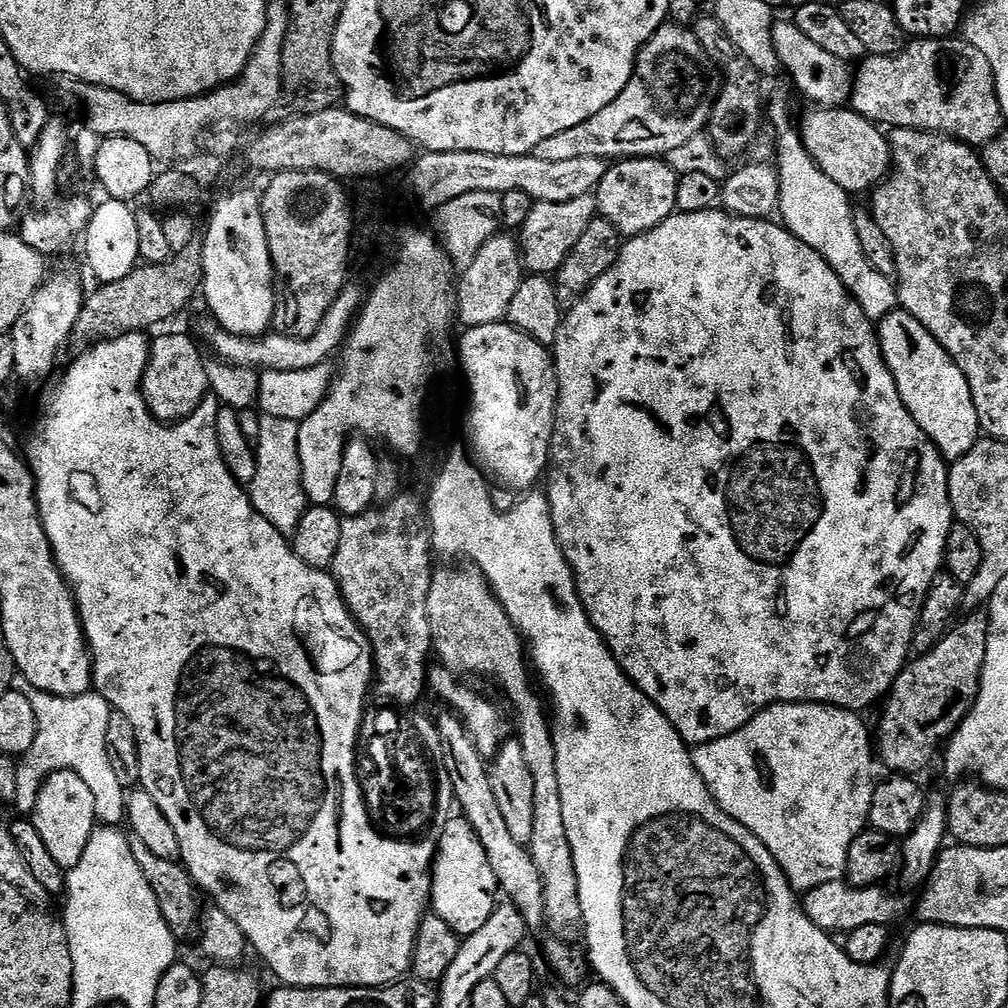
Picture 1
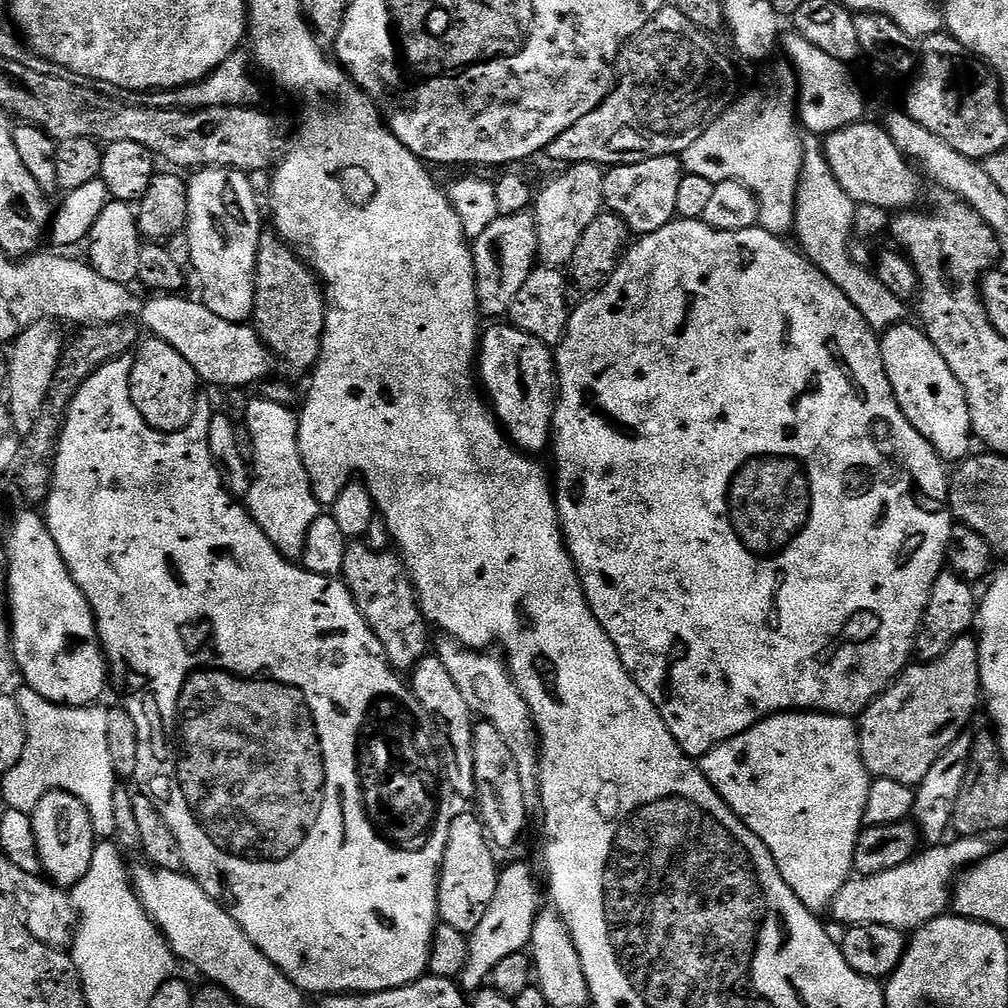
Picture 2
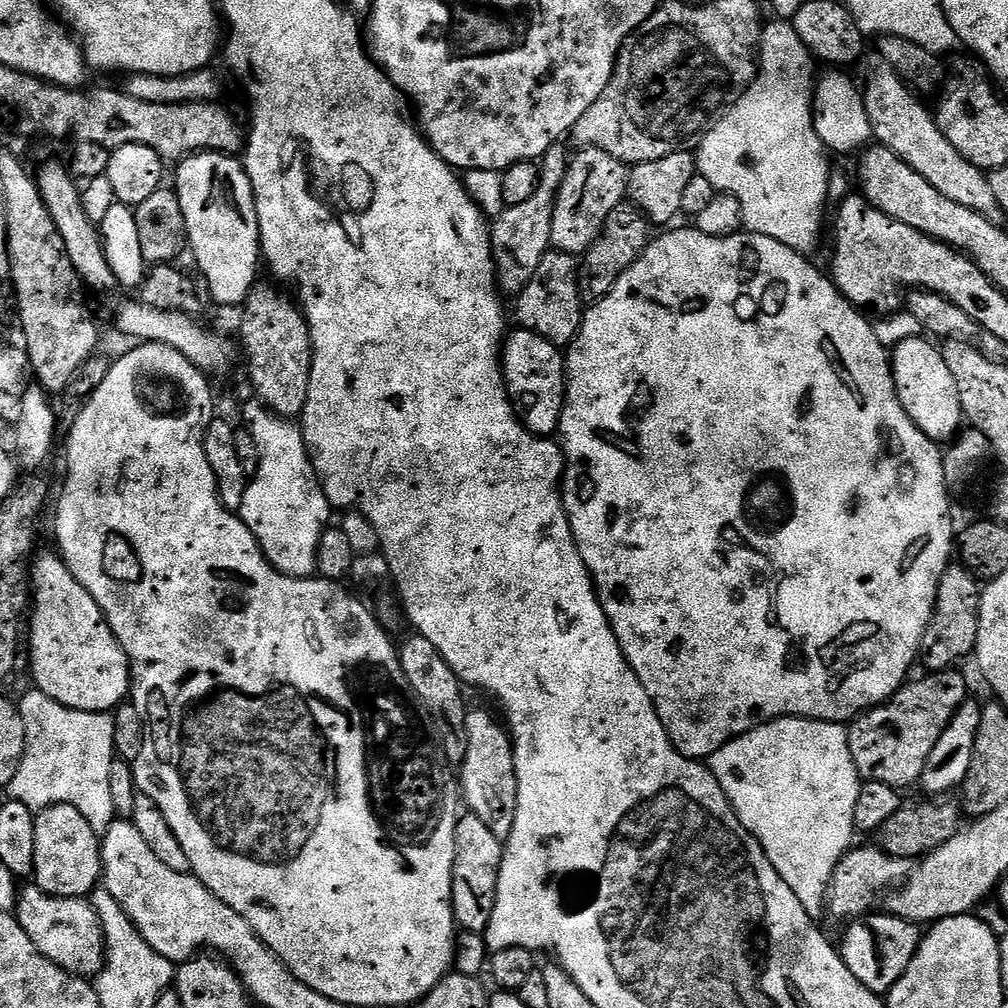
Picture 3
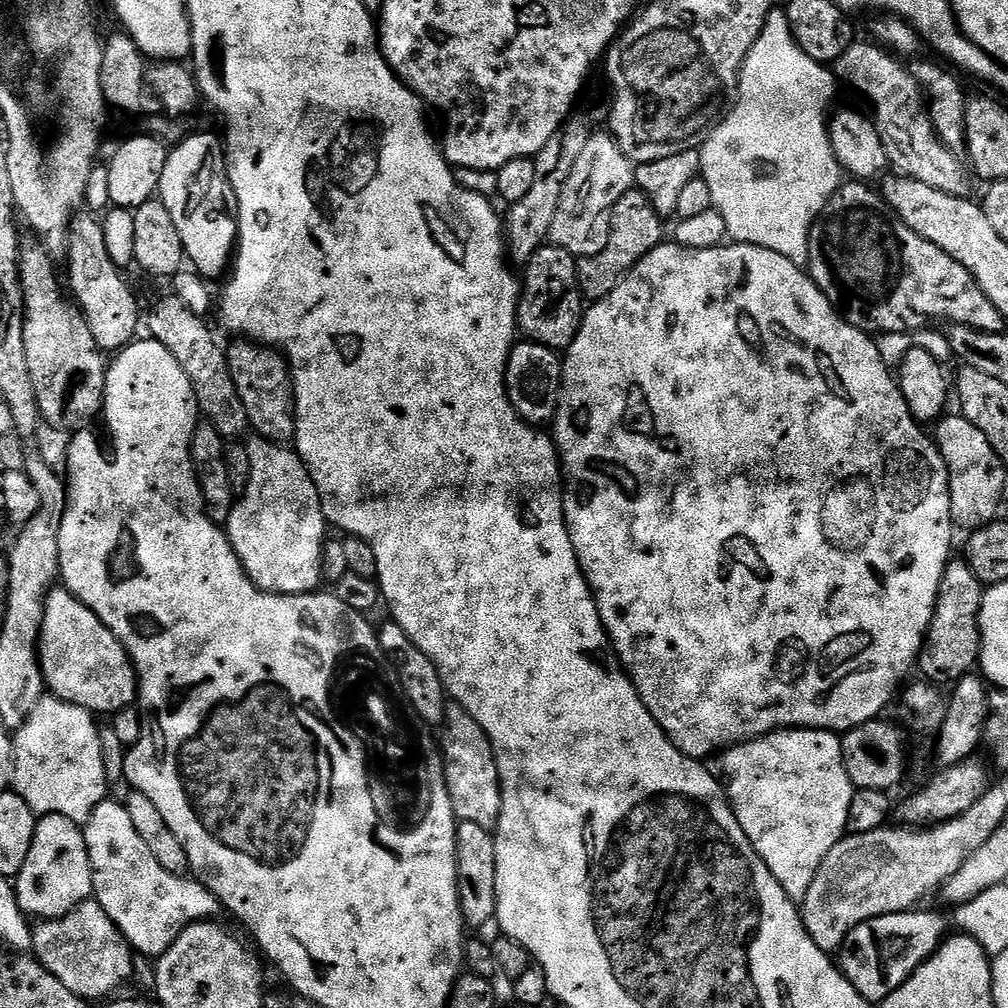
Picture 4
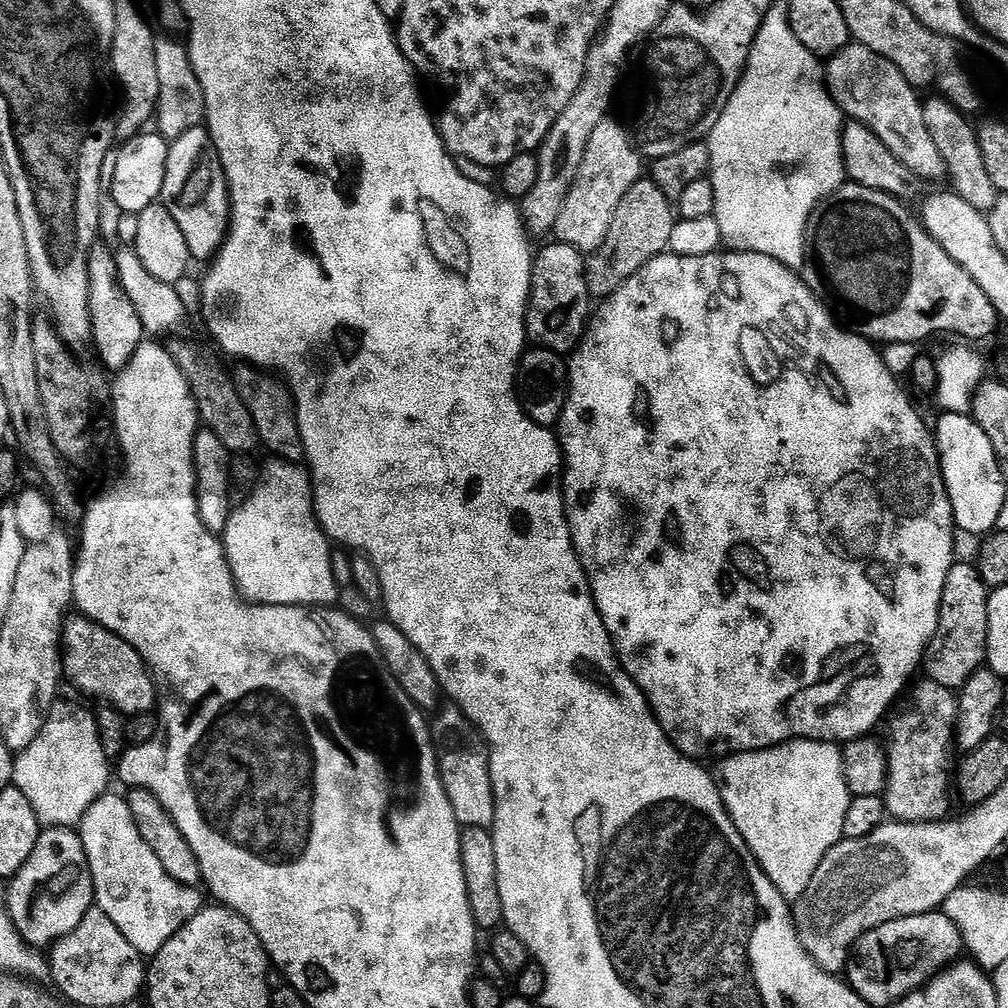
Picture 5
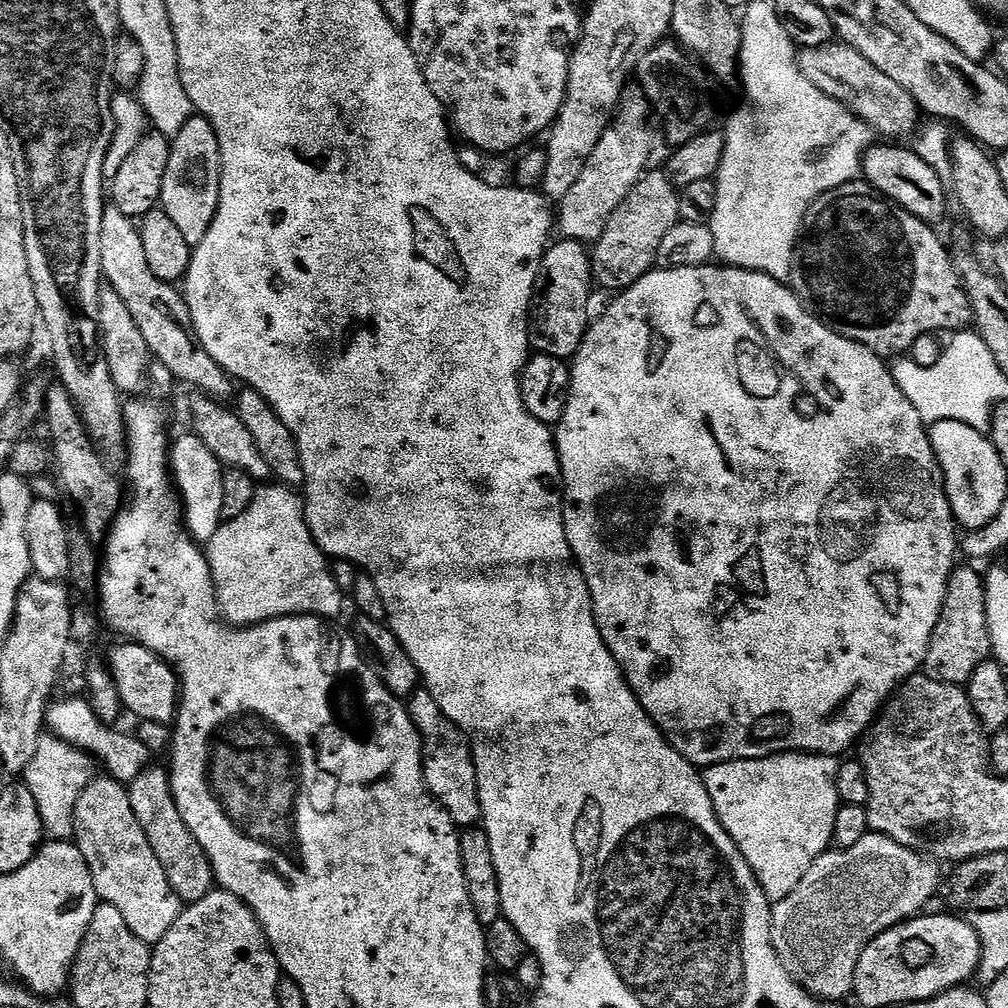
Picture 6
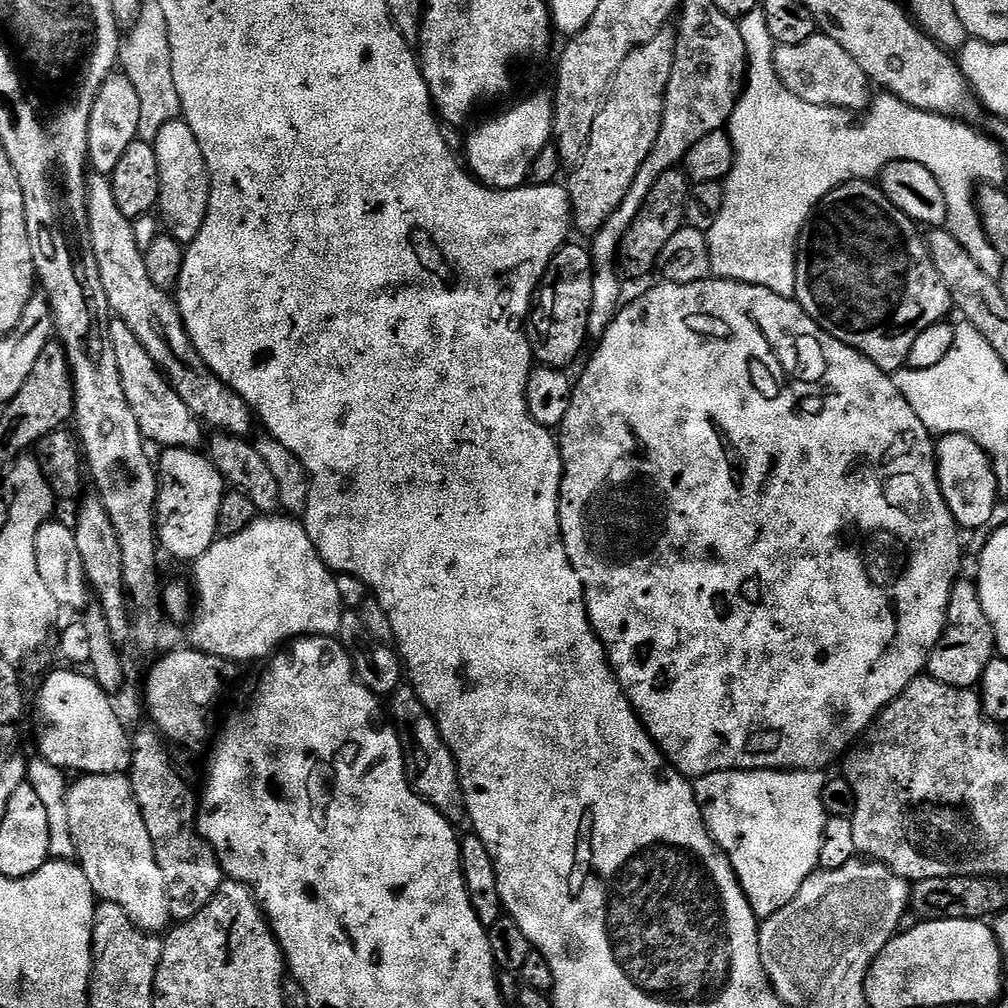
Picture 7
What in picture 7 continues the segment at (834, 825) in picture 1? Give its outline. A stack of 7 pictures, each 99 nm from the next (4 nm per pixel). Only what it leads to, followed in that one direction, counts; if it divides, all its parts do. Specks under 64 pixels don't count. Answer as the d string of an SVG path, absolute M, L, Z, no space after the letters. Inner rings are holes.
M767 768L749 772L715 772L695 781L696 801L702 810L704 825L714 842L730 858L730 866L734 866L734 874L758 918L778 914L778 910L789 904L798 890L802 890L806 878L817 871L824 823L829 817L822 802L825 779L825 773L820 770Z

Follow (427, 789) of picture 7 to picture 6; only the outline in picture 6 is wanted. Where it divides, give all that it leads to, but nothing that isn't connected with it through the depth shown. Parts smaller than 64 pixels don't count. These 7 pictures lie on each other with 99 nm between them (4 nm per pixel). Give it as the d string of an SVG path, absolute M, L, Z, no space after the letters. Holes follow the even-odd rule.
M421 686L407 701L408 712L412 715L415 731L424 743L424 784L428 792L450 814L457 829L463 830L481 823L480 799L478 798L478 778L472 757L469 737L434 702L428 689Z

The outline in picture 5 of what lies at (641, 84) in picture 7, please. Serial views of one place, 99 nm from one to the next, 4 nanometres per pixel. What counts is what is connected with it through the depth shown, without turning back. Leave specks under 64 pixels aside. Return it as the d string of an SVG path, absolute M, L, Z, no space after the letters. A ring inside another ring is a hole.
M606 122L594 130L590 146L586 146L586 158L582 158L582 167L578 169L578 178L574 178L570 194L566 194L566 203L562 206L562 214L558 214L554 229L555 239L559 243L574 246L574 250L585 254L598 251L602 242L606 242L610 222L614 222L614 210L618 210L622 198L626 198L626 190L630 190L630 186L642 178L642 156L633 137L632 140L628 137L622 125L612 123Z

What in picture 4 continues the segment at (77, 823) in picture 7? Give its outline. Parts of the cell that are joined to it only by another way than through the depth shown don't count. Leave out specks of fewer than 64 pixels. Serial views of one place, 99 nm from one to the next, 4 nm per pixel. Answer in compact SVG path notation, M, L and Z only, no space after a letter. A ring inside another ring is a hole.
M106 798L97 806L94 814L83 825L86 846L90 854L92 863L92 890L94 899L110 914L110 918L118 926L120 933L125 936L129 944L137 953L151 958L159 958L182 932L192 924L208 922L213 919L216 911L221 911L222 905L217 900L213 892L204 887L195 878L185 878L170 874L170 870L162 870L162 866L154 859L154 854L150 854L150 849L146 842L142 842L142 837L138 830L134 830L134 821L130 819L127 807L120 804L113 798Z

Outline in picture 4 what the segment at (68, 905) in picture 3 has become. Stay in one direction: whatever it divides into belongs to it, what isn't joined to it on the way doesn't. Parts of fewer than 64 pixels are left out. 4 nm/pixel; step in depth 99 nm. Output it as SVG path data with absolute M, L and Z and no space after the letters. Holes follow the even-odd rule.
M94 898L62 918L37 923L32 930L32 952L70 994L78 994L78 998L89 1002L107 1001L132 976L134 949Z

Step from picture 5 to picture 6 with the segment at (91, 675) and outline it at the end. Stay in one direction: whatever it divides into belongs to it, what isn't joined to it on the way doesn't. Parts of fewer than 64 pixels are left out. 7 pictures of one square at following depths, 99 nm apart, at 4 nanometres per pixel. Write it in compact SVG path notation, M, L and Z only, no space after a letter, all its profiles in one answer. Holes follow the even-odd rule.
M120 642L112 653L107 654L106 663L117 683L123 707L129 713L132 711L137 721L149 720L167 725L175 721L180 707L180 678L171 664L146 650L146 646L131 642Z

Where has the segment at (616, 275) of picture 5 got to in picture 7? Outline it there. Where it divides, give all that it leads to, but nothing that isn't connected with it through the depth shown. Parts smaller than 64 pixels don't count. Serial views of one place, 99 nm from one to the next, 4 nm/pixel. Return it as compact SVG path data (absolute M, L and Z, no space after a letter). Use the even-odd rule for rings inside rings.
M679 167L664 172L658 182L654 182L654 190L650 190L638 218L620 243L618 268L625 277L644 276L651 268L653 271L659 265L662 250L666 250L666 242L670 242L670 238L674 238L674 234L678 234L678 230L685 227L684 215L689 191L690 181Z

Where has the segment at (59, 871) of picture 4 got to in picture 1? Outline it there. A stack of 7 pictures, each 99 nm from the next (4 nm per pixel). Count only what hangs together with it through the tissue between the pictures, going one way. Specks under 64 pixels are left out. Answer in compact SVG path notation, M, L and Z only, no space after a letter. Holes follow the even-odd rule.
M70 770L51 772L40 785L40 792L36 796L36 809L30 813L30 819L42 842L46 842L50 858L54 858L60 868L70 869L82 858L86 842L90 842L93 830L98 827L94 794L90 794L90 786L86 786L86 782L78 778L78 774Z

